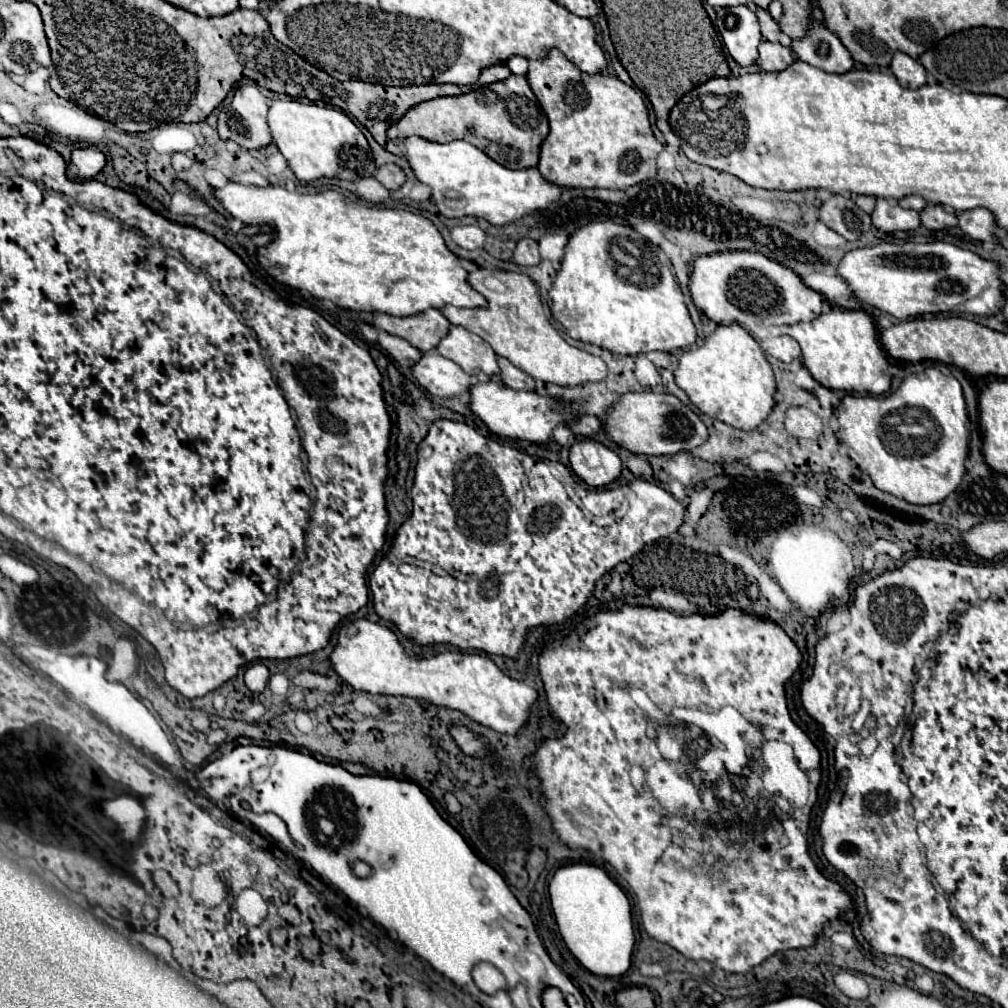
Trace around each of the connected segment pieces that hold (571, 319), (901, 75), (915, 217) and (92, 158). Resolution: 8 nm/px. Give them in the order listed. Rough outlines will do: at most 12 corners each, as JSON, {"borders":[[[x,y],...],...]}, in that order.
{"borders":[[[591,222],[548,292],[567,336],[613,354],[697,340],[669,258]],[[897,52],[891,72],[899,84],[917,90],[925,84],[925,68],[911,56]],[[877,198],[871,214],[881,232],[915,230],[919,214]],[[95,146],[71,152],[75,178],[89,180],[105,166]]]}

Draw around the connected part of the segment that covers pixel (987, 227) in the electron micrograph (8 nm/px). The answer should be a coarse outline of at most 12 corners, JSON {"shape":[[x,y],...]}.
{"shape":[[985,208],[957,214],[977,242],[993,242],[995,218]]}

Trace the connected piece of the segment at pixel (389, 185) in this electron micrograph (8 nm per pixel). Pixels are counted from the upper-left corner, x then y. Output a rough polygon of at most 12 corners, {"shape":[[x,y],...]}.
{"shape":[[397,164],[377,168],[377,178],[387,190],[405,182],[405,172]]}

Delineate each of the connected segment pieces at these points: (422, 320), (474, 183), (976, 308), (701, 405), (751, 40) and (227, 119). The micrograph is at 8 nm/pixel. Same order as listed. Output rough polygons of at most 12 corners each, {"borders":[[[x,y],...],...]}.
{"borders":[[[439,310],[405,318],[375,312],[373,326],[421,352],[437,348],[451,324]],[[465,140],[401,148],[445,218],[493,226],[565,192],[537,168],[503,168]],[[945,242],[855,248],[851,298],[899,320],[997,314],[999,266]],[[739,324],[683,352],[675,384],[741,430],[775,404],[765,352]],[[747,6],[719,8],[715,30],[739,66],[757,60],[759,22]],[[239,86],[217,132],[247,150],[271,144],[267,98]]]}

